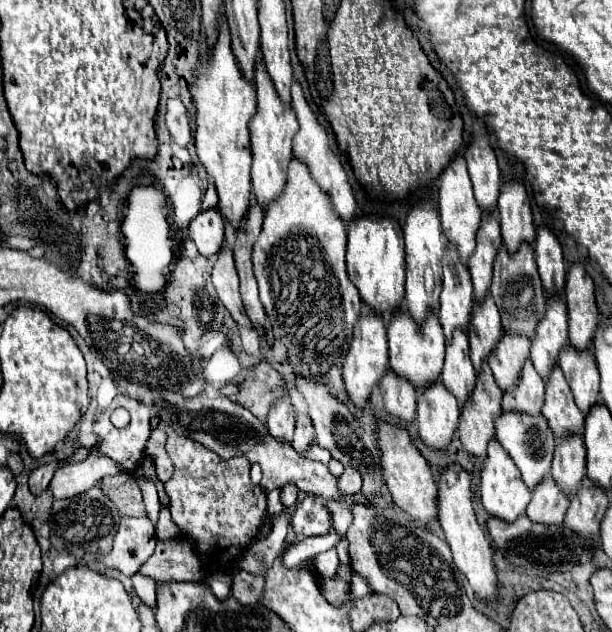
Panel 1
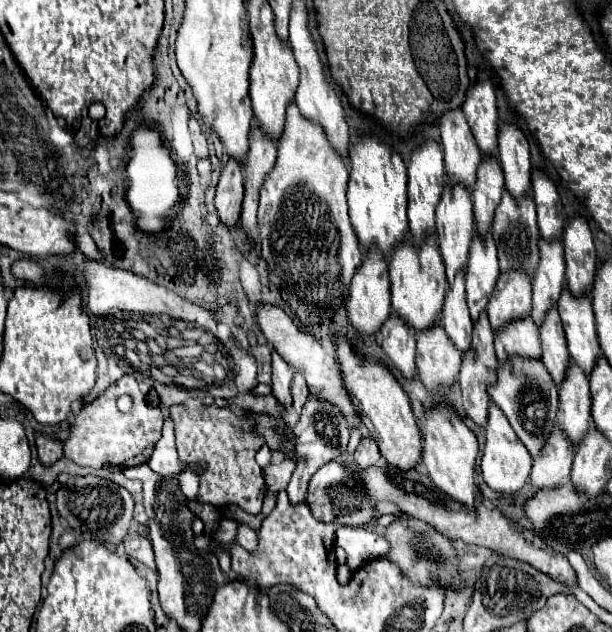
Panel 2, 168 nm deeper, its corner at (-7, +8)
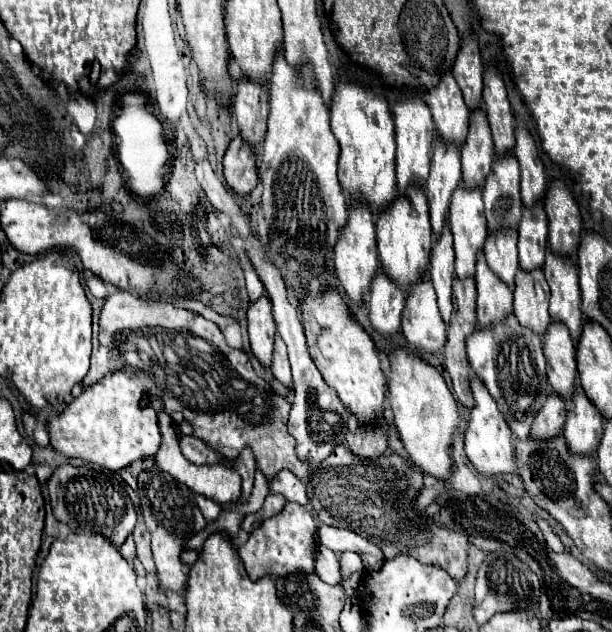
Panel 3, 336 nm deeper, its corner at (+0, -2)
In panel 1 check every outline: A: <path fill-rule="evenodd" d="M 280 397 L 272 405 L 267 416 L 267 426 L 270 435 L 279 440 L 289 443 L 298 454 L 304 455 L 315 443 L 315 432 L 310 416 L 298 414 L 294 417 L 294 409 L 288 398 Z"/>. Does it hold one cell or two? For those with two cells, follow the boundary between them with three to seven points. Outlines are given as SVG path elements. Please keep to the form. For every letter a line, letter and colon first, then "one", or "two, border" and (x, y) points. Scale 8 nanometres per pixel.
A: two, border (295, 418), (293, 432), (291, 445)

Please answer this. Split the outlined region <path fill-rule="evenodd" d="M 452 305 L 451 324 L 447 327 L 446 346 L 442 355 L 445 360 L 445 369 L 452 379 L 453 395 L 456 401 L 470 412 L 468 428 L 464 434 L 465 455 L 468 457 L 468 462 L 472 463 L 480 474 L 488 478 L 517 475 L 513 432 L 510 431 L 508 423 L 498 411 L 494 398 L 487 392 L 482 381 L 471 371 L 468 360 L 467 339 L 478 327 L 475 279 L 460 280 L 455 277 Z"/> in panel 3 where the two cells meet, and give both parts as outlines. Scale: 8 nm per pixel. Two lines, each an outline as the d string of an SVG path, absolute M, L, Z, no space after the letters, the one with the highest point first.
M455 277L453 283L452 292L452 317L451 324L447 327L447 340L446 346L442 353L444 357L444 366L448 371L450 378L452 379L451 384L453 387L453 395L457 402L460 402L462 406L471 410L474 407L474 399L471 388L471 366L468 360L467 353L467 339L478 327L477 320L477 290L475 279L460 280Z
M471 373L471 388L474 407L469 410L468 428L464 434L464 451L468 462L488 478L517 475L516 456L514 449L514 435L502 414L498 411L494 398L487 392L487 388L478 377Z

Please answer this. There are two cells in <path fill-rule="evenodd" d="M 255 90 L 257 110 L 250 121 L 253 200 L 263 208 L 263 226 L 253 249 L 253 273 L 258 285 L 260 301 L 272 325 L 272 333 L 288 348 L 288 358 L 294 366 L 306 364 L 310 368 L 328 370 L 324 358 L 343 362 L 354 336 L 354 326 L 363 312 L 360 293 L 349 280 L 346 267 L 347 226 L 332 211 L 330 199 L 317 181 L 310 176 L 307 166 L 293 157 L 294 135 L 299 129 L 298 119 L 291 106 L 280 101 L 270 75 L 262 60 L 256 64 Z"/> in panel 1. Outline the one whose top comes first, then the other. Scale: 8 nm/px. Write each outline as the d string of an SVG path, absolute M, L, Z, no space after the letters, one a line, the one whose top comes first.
M262 60L256 64L255 90L257 92L257 110L250 121L253 156L251 183L253 200L265 211L271 202L275 202L275 199L279 198L286 185L288 167L293 158L294 135L298 132L299 124L293 107L285 106L280 101Z
M293 157L290 166L287 171L286 185L282 194L279 195L275 202L271 202L268 209L265 210L263 218L263 226L256 240L253 249L252 263L253 263L253 273L256 277L256 283L258 285L260 301L264 305L266 316L270 320L272 325L272 333L276 340L280 340L286 348L288 348L288 358L294 366L298 364L306 364L310 368L316 368L318 370L328 370L330 366L324 364L324 358L330 358L332 362L343 362L346 357L347 351L350 349L351 339L354 336L354 326L358 323L358 319L361 318L361 313L363 312L363 302L360 298L360 293L355 288L352 281L349 280L346 267L346 249L347 249L347 226L342 223L337 216L337 214L332 211L330 205L330 199L327 197L320 186L318 186L317 181L312 179L310 176L307 166L298 161L297 158Z

